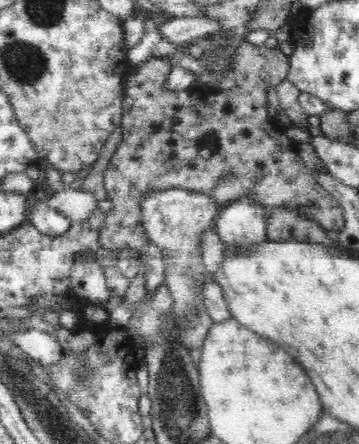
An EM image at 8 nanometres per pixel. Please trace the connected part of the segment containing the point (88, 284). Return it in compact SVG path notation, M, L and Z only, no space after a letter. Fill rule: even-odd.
M89 250L74 261L70 273L73 275L69 277L69 285L76 299L85 298L96 306L103 306L111 299L103 266L93 258L93 254L89 254Z

